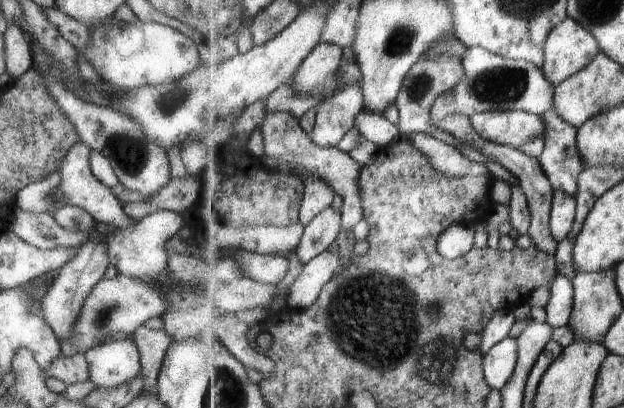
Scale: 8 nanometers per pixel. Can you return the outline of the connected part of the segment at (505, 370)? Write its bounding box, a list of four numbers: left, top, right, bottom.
[483,338,518,390]

